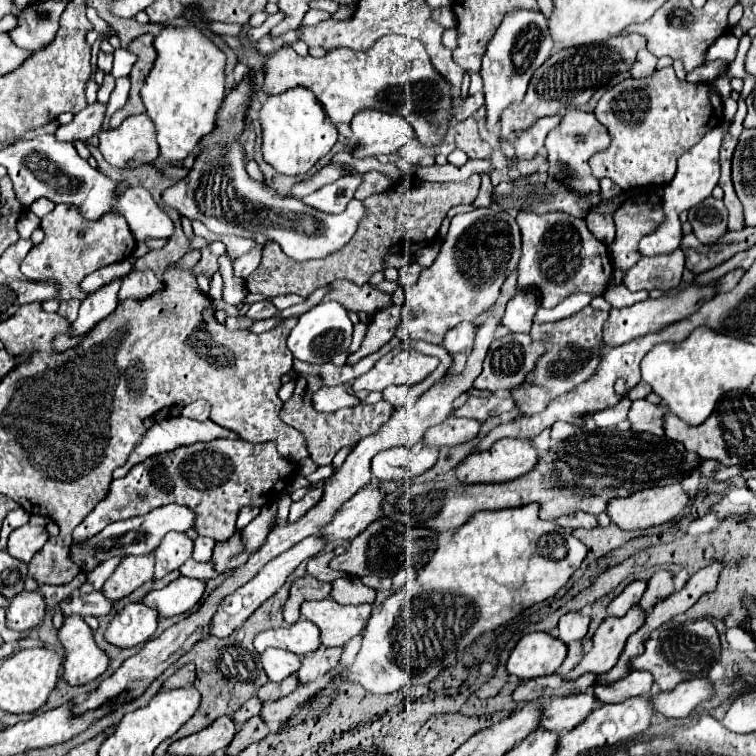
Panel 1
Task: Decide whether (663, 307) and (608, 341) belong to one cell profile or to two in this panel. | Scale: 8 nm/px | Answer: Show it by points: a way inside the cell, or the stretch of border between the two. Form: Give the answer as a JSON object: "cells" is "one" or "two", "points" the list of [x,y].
{"cells":"one","points":[[642,324]]}

